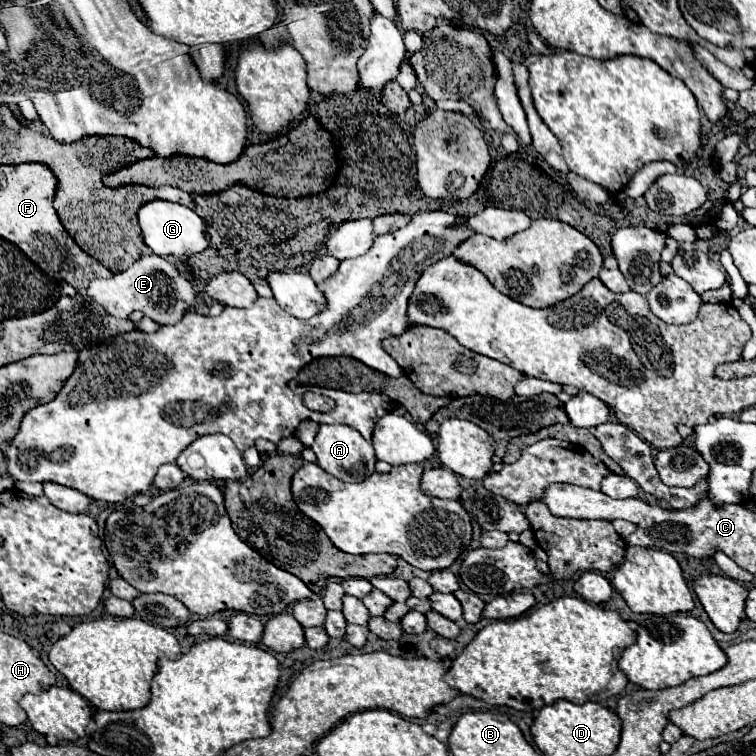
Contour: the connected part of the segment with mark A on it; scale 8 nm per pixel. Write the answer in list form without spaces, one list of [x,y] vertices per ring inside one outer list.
[[[322,424],[316,434],[316,442],[314,442],[312,450],[318,458],[318,464],[328,474],[332,474],[334,478],[338,478],[342,482],[364,482],[366,478],[370,478],[374,474],[376,456],[374,456],[372,444],[366,442],[360,432],[356,432],[354,428],[350,428],[346,424]]]

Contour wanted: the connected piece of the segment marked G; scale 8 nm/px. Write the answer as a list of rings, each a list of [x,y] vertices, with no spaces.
[[[152,200],[140,206],[138,224],[142,228],[142,236],[146,246],[158,256],[190,256],[208,248],[206,242],[206,226],[202,218],[192,210],[178,202],[168,200]]]

